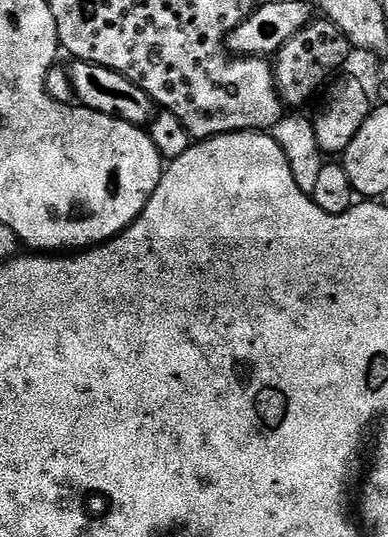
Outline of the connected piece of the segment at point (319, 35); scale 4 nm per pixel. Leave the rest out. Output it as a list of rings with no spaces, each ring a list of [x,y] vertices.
[[[325,19],[311,20],[310,24],[299,33],[292,35],[292,39],[288,39],[288,43],[284,43],[284,47],[278,50],[273,58],[274,81],[278,84],[278,93],[281,94],[283,102],[287,106],[308,104],[317,95],[318,88],[323,84],[322,89],[338,73],[337,69],[349,59],[350,53],[352,54],[352,46],[350,40],[344,35],[344,31],[340,31],[332,22]]]

